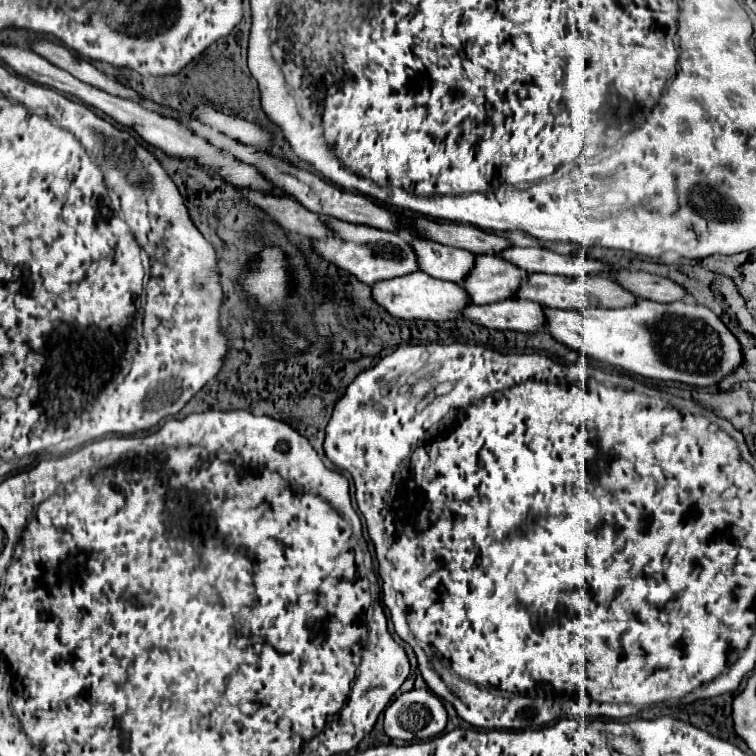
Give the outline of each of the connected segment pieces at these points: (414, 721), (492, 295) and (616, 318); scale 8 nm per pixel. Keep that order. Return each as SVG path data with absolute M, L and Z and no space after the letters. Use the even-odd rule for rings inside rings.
M428 689L398 695L384 711L384 731L390 739L424 741L444 731L448 721L442 701Z
M476 255L476 271L468 275L462 287L468 287L476 305L514 299L528 279L528 271L494 255Z
M640 299L636 307L624 309L546 309L546 319L548 333L566 347L648 379L710 387L724 381L744 365L740 341L720 317L702 305L690 305L684 301L662 305Z

